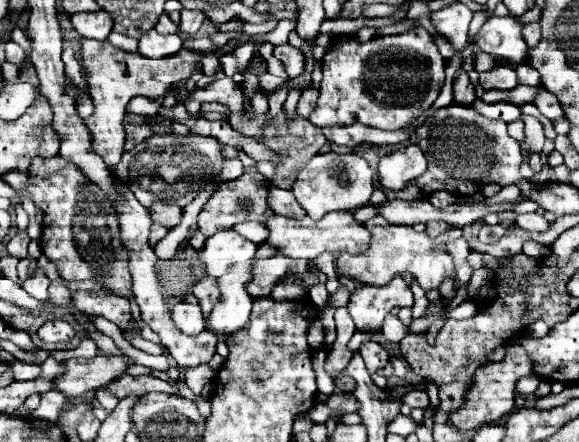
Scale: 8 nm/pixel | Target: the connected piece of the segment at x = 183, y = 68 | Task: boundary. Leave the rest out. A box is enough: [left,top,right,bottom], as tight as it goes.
[80,37,202,167]

